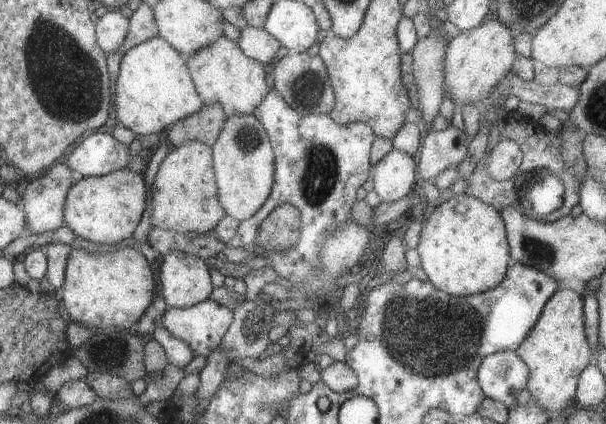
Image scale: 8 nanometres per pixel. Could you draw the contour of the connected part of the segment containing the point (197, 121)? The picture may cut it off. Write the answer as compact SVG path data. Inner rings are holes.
M220 103L204 106L200 112L174 123L165 138L172 148L188 141L202 141L213 147L224 130L226 119L225 108Z

